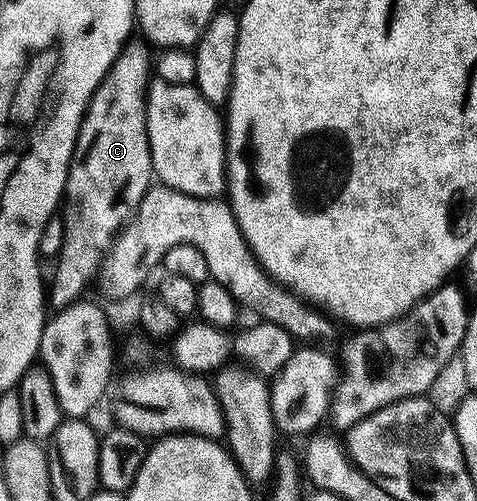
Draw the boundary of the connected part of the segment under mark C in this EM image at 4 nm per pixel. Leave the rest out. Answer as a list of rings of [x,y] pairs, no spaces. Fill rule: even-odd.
[[[128,39],[87,103],[87,112],[71,155],[65,199],[61,204],[63,249],[57,257],[59,265],[55,268],[55,277],[49,280],[52,309],[67,308],[82,297],[79,295],[96,277],[107,249],[127,221],[138,212],[143,195],[152,187],[147,137],[147,86],[152,79],[152,49],[142,39]]]

